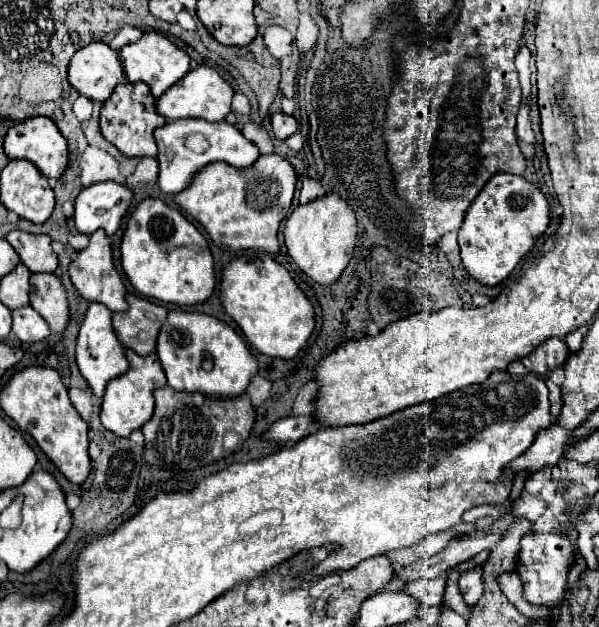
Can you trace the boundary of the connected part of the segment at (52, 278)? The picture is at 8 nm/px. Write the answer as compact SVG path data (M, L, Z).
M34 273L30 285L30 305L46 319L52 331L64 333L68 325L68 299L60 279L54 273Z

